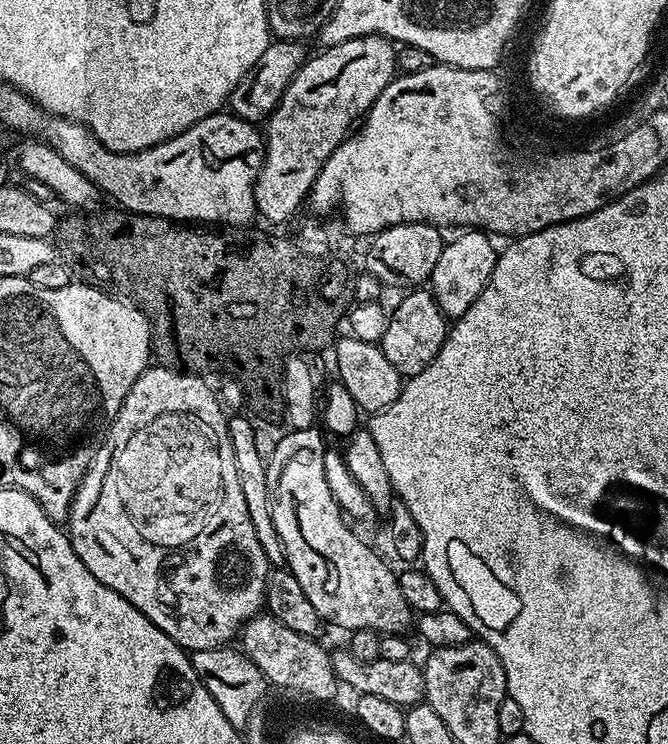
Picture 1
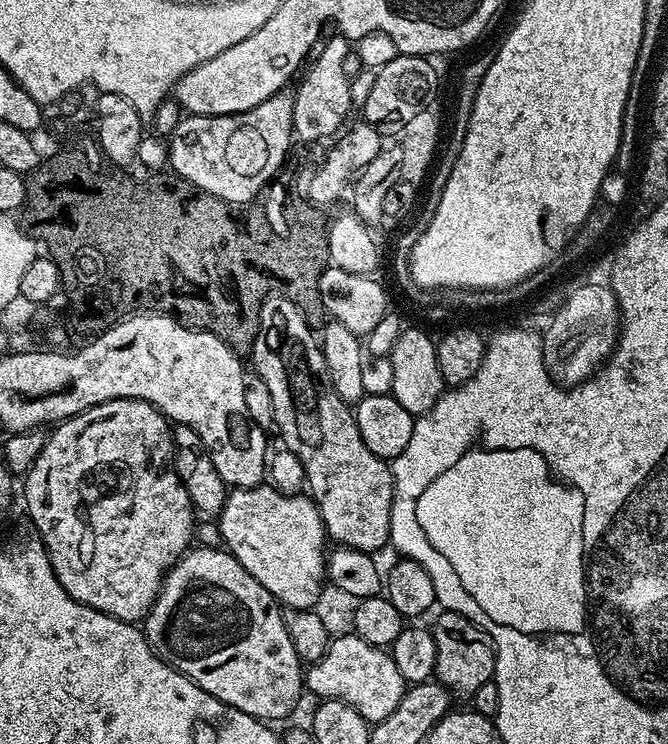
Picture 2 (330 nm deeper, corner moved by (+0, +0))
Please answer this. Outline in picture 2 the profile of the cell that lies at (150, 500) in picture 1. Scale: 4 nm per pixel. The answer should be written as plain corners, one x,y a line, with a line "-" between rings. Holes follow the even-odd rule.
107,400
90,410
80,412
77,416
69,416
67,420
55,425
51,429
46,446
42,454
34,462
34,466
23,477
24,504
28,507
28,516
32,519
31,527
44,544
45,550
52,563
54,574
58,582
78,602
98,610
102,614
110,614
119,620
129,622
143,621
156,596
160,592
160,586
164,582
165,575
169,568
189,551
194,540
194,533
198,523
197,513
192,507
188,492
182,483
181,473
172,469
172,452
174,453
174,441
172,439
172,428
168,417
162,415
156,407
145,400

